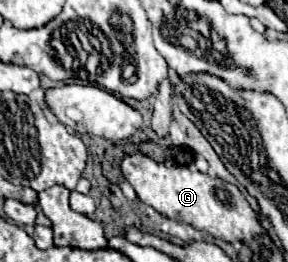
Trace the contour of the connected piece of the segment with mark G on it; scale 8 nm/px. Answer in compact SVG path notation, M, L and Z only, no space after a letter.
M143 153L125 155L121 161L121 173L131 183L131 187L143 203L151 205L155 211L169 219L185 221L195 229L207 231L209 235L229 243L249 241L255 235L263 233L257 215L253 213L241 191L219 177L209 177L207 173L179 165L167 167Z

